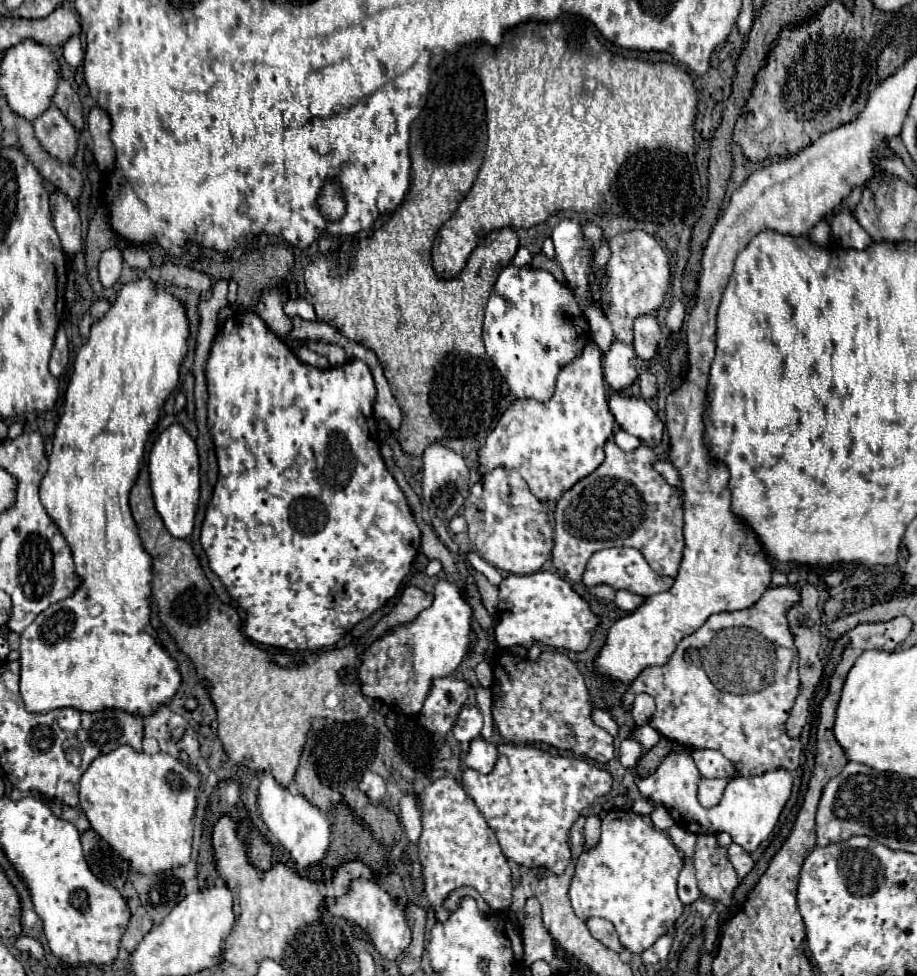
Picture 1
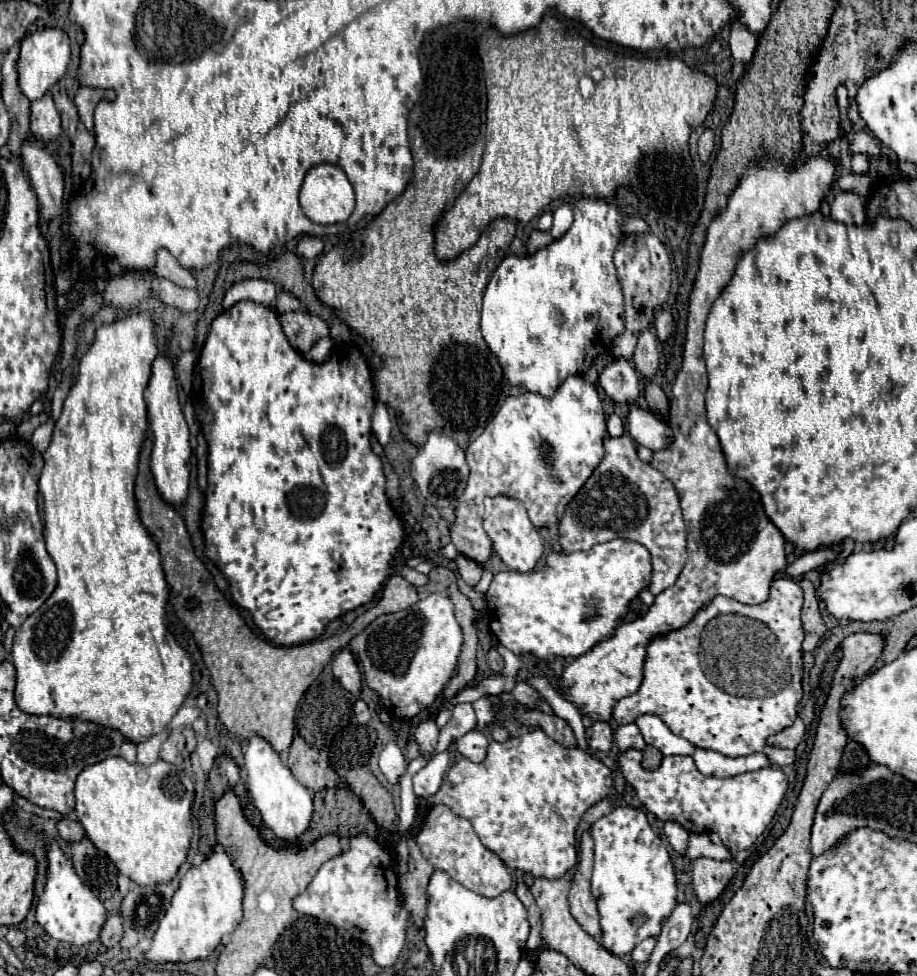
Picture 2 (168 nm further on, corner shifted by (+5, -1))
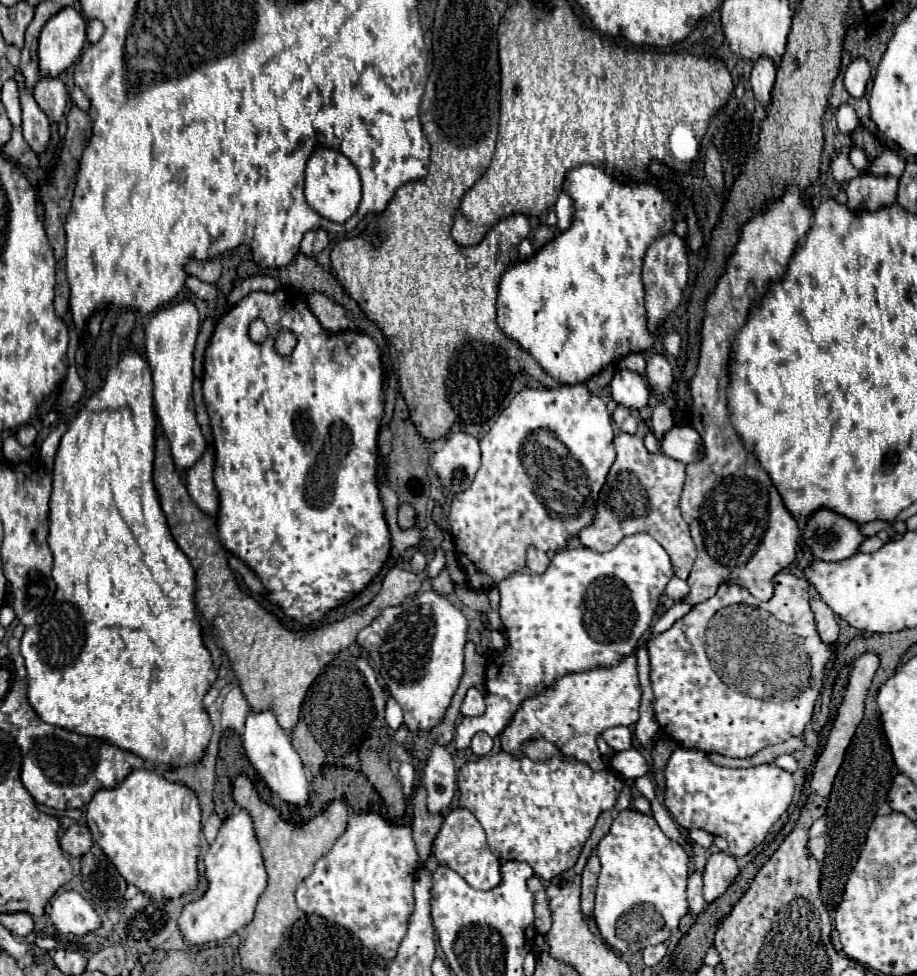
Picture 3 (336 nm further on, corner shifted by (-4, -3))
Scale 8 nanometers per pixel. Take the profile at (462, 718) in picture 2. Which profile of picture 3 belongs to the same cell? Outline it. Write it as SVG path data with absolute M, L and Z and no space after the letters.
M471 687L461 703L461 717L477 717L485 713L485 699L483 693L477 691L475 687Z

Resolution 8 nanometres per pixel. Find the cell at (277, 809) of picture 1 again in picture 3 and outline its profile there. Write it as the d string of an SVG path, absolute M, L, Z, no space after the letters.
M271 711L263 713L249 713L243 733L243 749L247 753L247 759L257 769L259 777L267 783L267 787L279 795L281 801L285 801L293 809L303 809L311 799L311 777L307 777L305 767L297 755L297 751L291 747L289 735L277 725L277 719Z

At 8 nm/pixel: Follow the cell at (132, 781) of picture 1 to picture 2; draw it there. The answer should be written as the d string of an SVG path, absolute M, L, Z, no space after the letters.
M108 757L86 767L76 779L76 813L86 837L138 885L170 883L176 877L190 849L192 799L192 779L166 761L144 767Z

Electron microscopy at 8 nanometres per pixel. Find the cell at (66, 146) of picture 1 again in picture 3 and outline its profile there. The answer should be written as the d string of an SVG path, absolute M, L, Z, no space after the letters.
M39 79L33 89L33 97L51 121L59 123L63 119L67 105L67 89L61 79Z

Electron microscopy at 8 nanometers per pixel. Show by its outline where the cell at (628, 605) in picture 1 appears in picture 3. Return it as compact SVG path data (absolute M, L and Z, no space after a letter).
M673 577L673 579L667 583L667 587L665 587L665 595L667 595L669 599L673 599L675 603L681 601L681 599L687 595L687 591L689 591L687 581L683 581L683 579L679 579L679 577Z

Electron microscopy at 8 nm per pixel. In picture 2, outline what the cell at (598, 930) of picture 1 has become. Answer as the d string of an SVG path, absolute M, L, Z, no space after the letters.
M586 831L582 833L580 839L580 849L578 849L578 865L576 873L570 885L570 911L572 917L580 923L580 927L592 935L600 937L600 915L596 909L596 901L590 893L590 875L592 875L592 865L594 865L594 845L592 845L592 835Z

